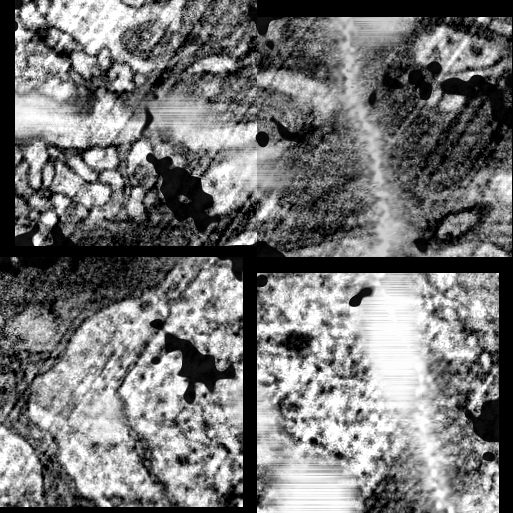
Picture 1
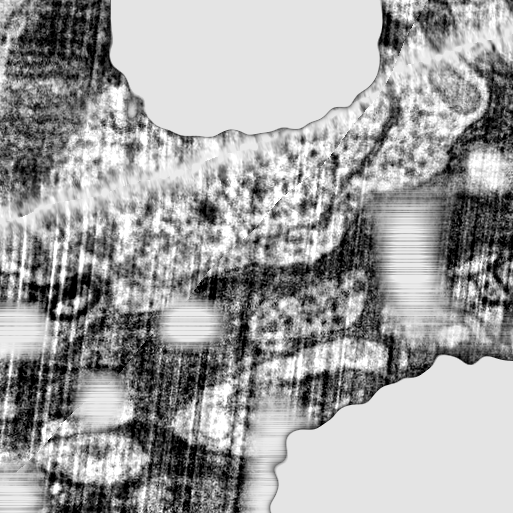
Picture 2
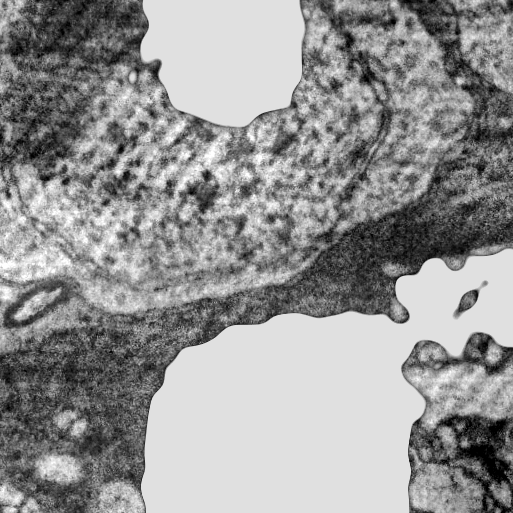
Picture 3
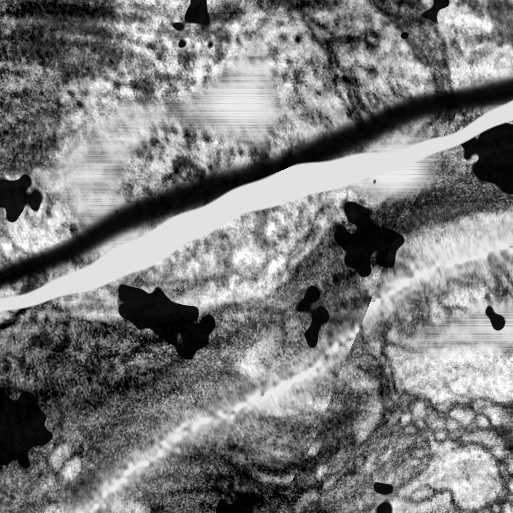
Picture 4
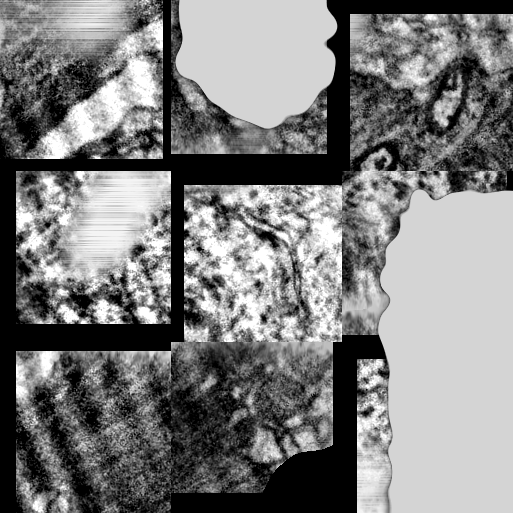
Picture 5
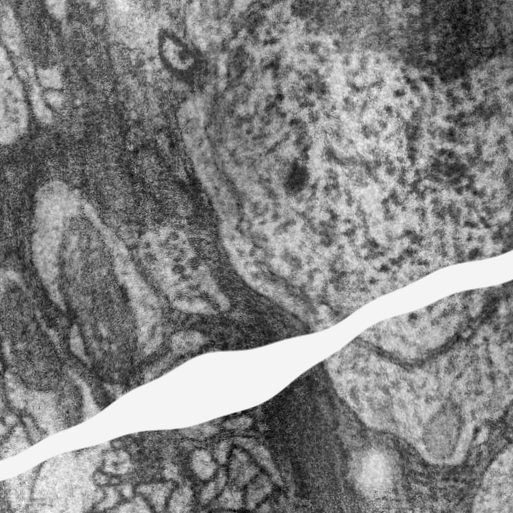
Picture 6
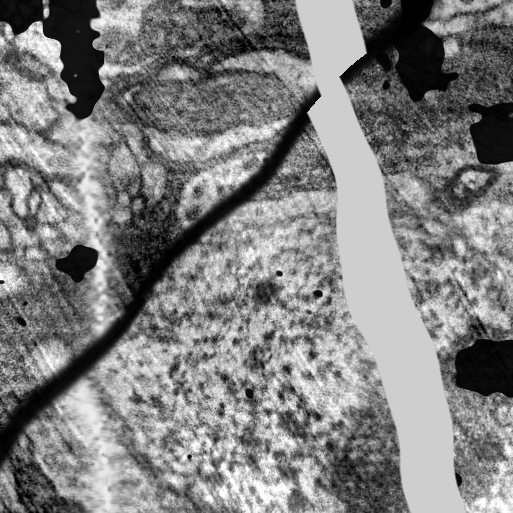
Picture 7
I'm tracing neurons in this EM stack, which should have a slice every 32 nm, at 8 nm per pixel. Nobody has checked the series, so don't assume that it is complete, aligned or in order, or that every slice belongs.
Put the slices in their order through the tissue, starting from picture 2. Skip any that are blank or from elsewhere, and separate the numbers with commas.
2, 6, 7, 1, 3, 4, 5

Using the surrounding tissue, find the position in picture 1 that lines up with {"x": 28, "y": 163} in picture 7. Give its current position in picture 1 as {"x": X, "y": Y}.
{"x": 46, "y": 135}

